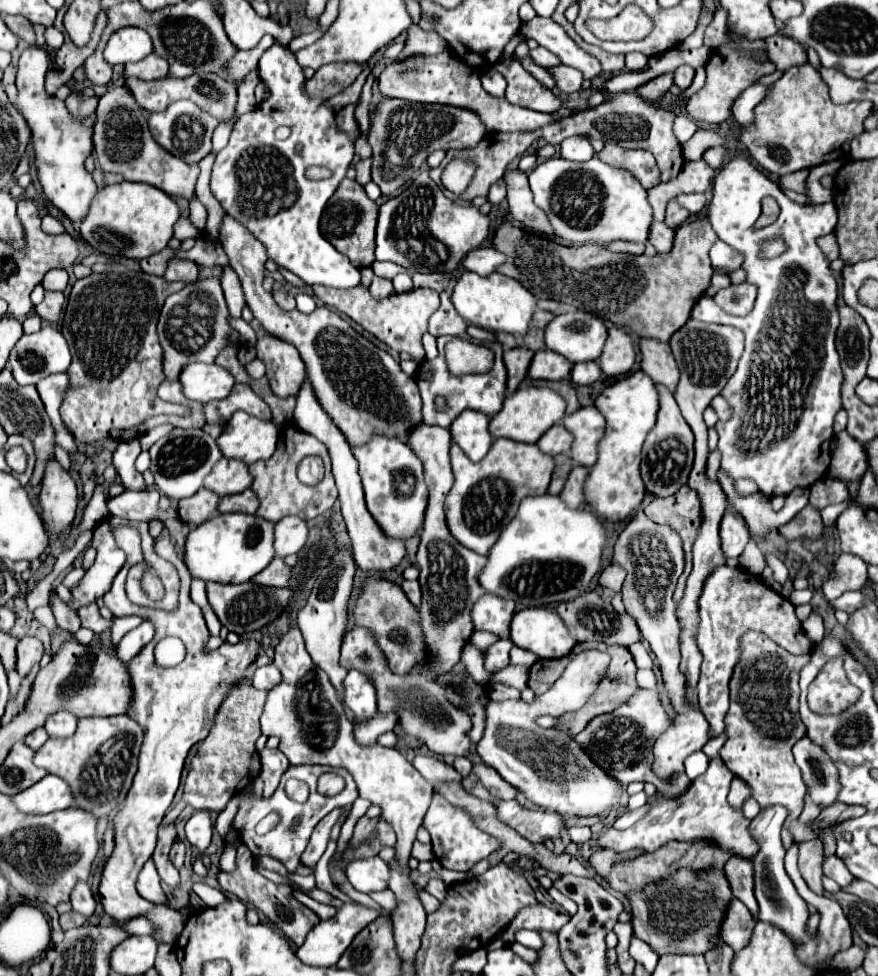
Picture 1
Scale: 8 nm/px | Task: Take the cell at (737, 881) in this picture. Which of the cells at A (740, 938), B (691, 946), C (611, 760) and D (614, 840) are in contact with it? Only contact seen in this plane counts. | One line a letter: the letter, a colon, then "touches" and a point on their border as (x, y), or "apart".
A: touches (746, 907)
B: touches (728, 883)
C: apart
D: touches (740, 856)

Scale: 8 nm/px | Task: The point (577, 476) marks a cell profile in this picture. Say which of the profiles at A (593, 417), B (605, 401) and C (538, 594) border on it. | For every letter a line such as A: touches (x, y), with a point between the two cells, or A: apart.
A: touches (582, 465)
B: touches (583, 487)
C: touches (567, 505)

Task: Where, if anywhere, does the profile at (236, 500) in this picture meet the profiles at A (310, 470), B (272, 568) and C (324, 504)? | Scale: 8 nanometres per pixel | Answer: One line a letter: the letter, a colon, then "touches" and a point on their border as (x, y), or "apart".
A: apart
B: apart
C: touches (257, 498)

